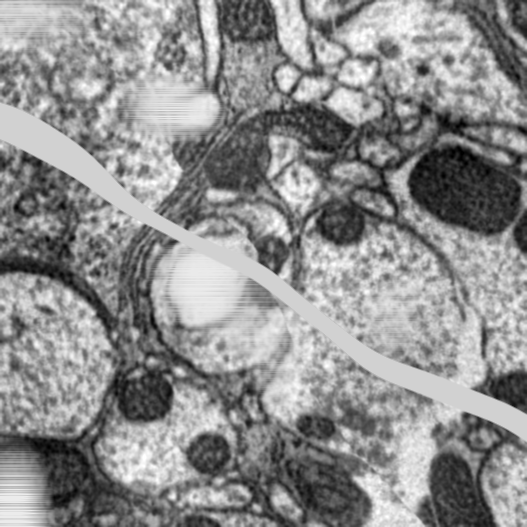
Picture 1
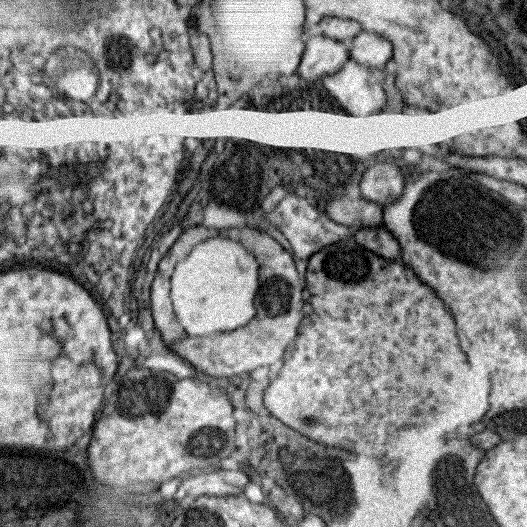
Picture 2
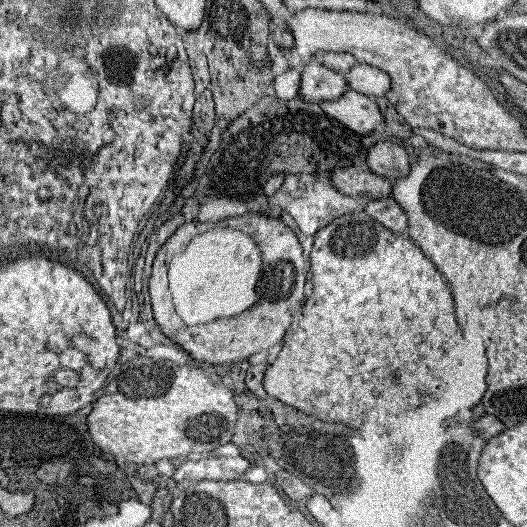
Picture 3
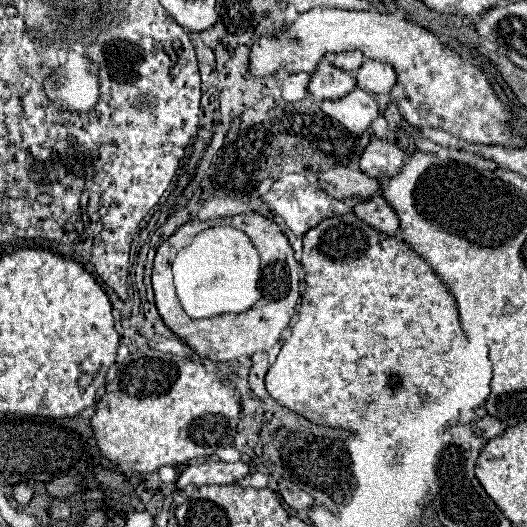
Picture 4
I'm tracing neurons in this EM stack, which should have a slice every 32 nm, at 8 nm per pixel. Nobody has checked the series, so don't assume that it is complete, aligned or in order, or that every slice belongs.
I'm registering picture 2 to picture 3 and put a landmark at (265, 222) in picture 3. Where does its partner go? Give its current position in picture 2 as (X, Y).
(262, 237)

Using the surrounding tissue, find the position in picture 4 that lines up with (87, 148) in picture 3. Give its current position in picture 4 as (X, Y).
(88, 150)

